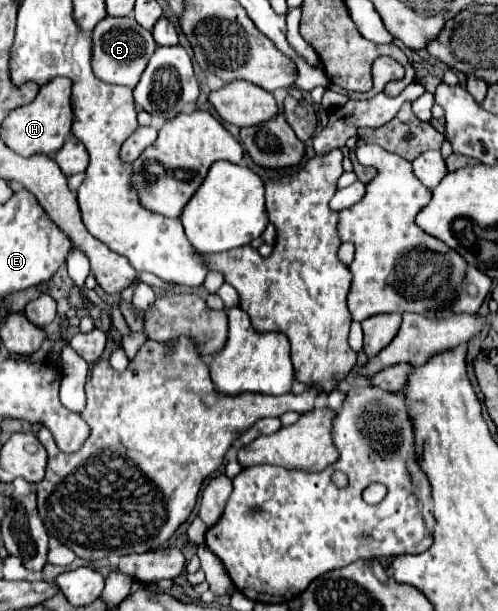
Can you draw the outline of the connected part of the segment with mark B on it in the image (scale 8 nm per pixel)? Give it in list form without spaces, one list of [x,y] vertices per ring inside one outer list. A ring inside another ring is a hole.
[[[105,16],[95,26],[91,38],[93,38],[93,58],[91,58],[93,74],[107,84],[121,84],[129,88],[137,86],[143,70],[147,68],[151,54],[157,48],[153,34],[149,30],[143,30],[143,26],[139,26],[139,22],[135,22],[131,16],[123,16],[123,18]]]

